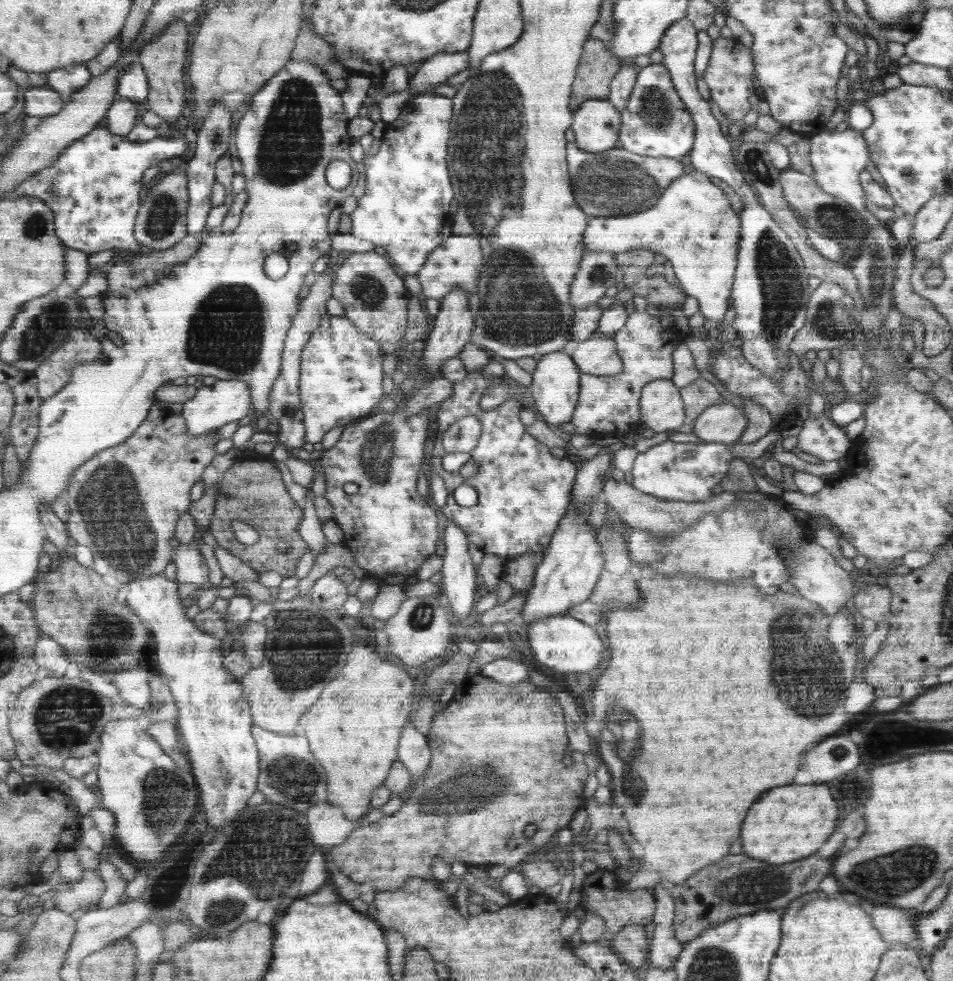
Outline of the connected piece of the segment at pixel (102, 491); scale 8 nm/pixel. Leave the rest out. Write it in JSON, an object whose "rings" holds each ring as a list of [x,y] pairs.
{"rings":[[[156,402],[153,404],[150,416],[145,420],[141,428],[134,433],[132,438],[129,438],[129,440],[118,446],[114,446],[112,449],[106,449],[98,453],[97,456],[86,462],[84,466],[81,466],[81,468],[72,475],[69,492],[65,493],[66,500],[70,503],[71,511],[73,512],[67,525],[74,541],[90,547],[92,552],[94,552],[96,559],[95,571],[97,573],[112,579],[113,582],[130,584],[135,580],[164,574],[164,570],[166,570],[172,562],[176,561],[178,548],[174,549],[174,546],[170,544],[170,540],[174,540],[174,536],[177,536],[179,521],[193,506],[192,490],[194,490],[194,486],[198,484],[198,481],[202,481],[202,476],[204,476],[206,468],[208,468],[210,464],[213,464],[215,458],[219,455],[217,451],[217,443],[219,442],[218,432],[220,432],[220,430],[216,429],[209,433],[201,434],[201,437],[193,437],[184,414],[176,414],[167,404]]]}

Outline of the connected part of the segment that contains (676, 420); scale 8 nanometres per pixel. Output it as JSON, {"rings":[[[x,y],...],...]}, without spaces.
{"rings":[[[671,379],[652,381],[644,386],[641,390],[640,412],[641,423],[648,424],[655,433],[684,431],[688,428],[682,393]]]}

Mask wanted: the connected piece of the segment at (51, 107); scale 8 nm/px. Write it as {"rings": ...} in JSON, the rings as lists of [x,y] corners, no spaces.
{"rings":[[[40,86],[25,90],[24,95],[24,117],[51,117],[62,112],[62,109],[67,105],[63,94],[51,86]]]}

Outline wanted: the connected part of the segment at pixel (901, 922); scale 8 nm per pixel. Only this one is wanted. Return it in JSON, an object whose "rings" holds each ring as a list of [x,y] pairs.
{"rings":[[[874,906],[874,926],[878,926],[878,930],[882,930],[882,938],[886,938],[886,942],[895,944],[910,944],[915,946],[918,942],[911,940],[914,938],[914,926],[912,922],[906,918],[906,914],[900,908],[892,908],[892,906]]]}

